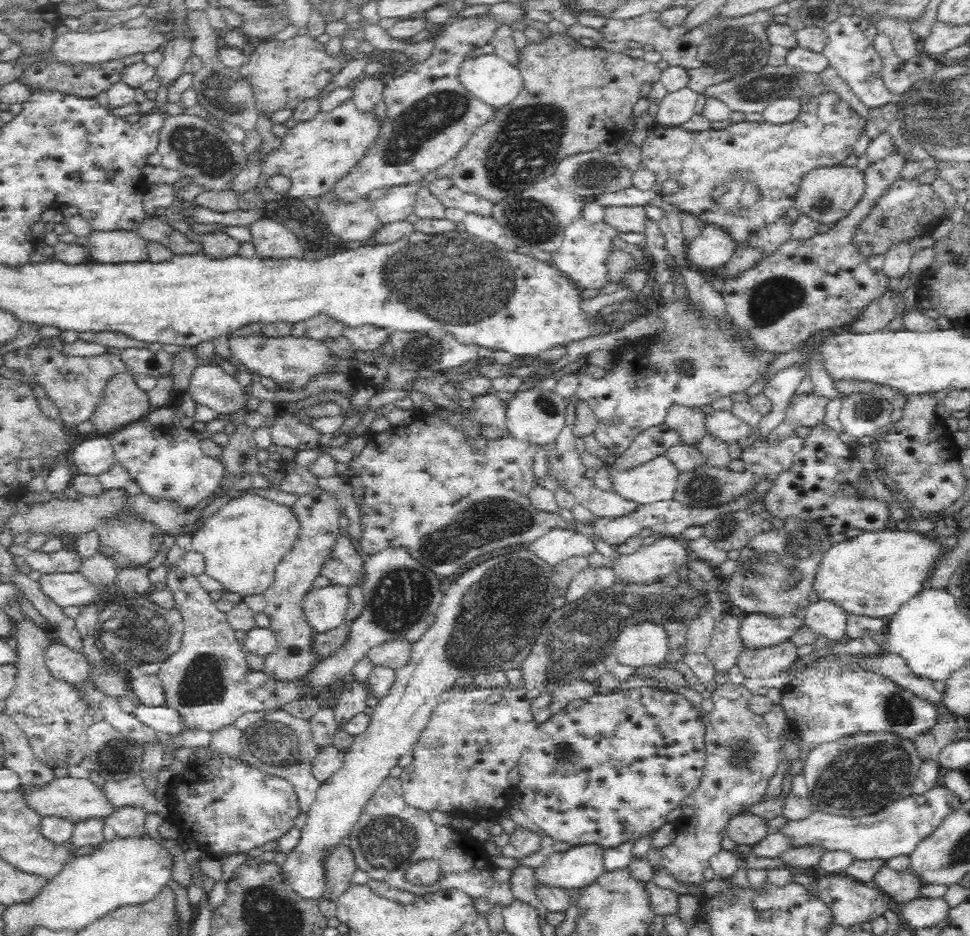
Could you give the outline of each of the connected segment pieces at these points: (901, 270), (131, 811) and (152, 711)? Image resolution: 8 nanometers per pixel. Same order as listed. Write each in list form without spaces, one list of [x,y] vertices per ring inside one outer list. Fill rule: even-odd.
[[[931,236],[925,238],[915,238],[902,244],[893,246],[888,252],[885,252],[883,265],[881,267],[882,273],[890,278],[898,278],[902,276],[910,266],[910,258],[916,250],[932,246],[934,239]]]
[[[125,805],[116,809],[103,823],[103,836],[106,841],[112,838],[138,837],[144,835],[147,816],[144,805]]]
[[[137,702],[133,714],[146,726],[151,726],[163,734],[178,735],[183,731],[180,715],[176,710],[168,708],[165,704],[146,706]]]

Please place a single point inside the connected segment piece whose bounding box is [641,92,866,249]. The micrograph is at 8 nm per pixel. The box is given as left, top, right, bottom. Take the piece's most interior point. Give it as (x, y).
(823, 135)

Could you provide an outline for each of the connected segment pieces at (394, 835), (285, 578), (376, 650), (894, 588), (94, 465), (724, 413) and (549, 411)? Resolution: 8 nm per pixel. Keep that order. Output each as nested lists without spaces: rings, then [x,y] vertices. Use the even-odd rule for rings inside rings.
[[[389,776],[364,806],[346,840],[356,868],[367,872],[372,880],[420,896],[439,890],[461,890],[472,900],[484,898],[490,910],[499,908],[501,913],[519,901],[508,880],[501,882],[494,878],[496,867],[492,865],[482,842],[474,840],[467,832],[434,824],[428,813],[406,803],[401,789],[399,778]],[[423,860],[438,864],[439,876],[429,886],[418,886],[406,879],[408,869]]]
[[[318,485],[306,490],[304,494],[297,495],[291,507],[300,521],[300,536],[292,550],[282,557],[282,562],[276,567],[274,583],[263,593],[266,599],[265,613],[270,621],[268,626],[276,635],[277,642],[277,651],[265,658],[263,671],[275,681],[296,685],[299,698],[317,703],[325,702],[331,686],[316,686],[309,680],[313,668],[326,658],[315,649],[316,632],[307,621],[304,599],[310,590],[314,589],[314,581],[321,575],[322,566],[328,560],[336,539],[344,534],[340,527],[340,516],[344,516],[346,512],[344,505],[346,501],[342,503],[336,493],[321,489]]]
[[[394,638],[380,642],[368,650],[367,655],[374,666],[391,666],[398,669],[404,666],[412,654],[413,641],[407,638]]]
[[[893,527],[886,528],[878,532],[862,531],[862,534],[852,538],[833,538],[830,548],[824,552],[822,558],[819,559],[818,566],[815,567],[815,578],[812,583],[812,590],[818,595],[818,600],[832,602],[838,607],[842,608],[847,615],[856,615],[863,617],[872,617],[880,619],[889,619],[905,602],[908,602],[911,598],[914,598],[918,593],[924,590],[926,576],[931,569],[931,563],[937,558],[940,549],[938,544],[934,544],[934,541],[930,539],[924,539],[922,535],[916,535],[911,531],[898,531],[894,530]]]
[[[105,438],[84,440],[69,454],[78,473],[97,476],[117,462],[111,441]]]
[[[712,410],[705,419],[707,433],[712,433],[728,444],[748,438],[754,430],[747,422],[732,414],[731,410]]]
[[[526,389],[514,394],[508,400],[507,428],[512,437],[518,441],[529,441],[533,445],[543,448],[552,443],[565,425],[564,399],[552,391],[539,391],[538,389]]]

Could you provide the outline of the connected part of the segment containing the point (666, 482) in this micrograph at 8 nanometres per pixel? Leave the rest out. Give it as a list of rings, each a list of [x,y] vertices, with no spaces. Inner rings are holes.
[[[668,452],[642,463],[640,466],[616,475],[613,488],[616,492],[640,504],[672,499],[681,472],[668,458]]]

